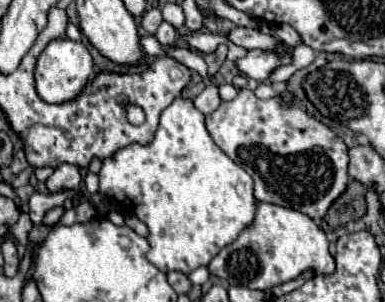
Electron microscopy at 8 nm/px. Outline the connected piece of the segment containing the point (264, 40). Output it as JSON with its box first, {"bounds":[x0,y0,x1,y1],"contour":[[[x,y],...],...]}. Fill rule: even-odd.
{"bounds":[227,27,277,51],"contour":[[[235,27],[229,31],[227,35],[235,45],[243,45],[247,49],[261,49],[261,51],[271,51],[277,43],[275,37],[271,35],[263,35],[257,29],[251,27]]]}

